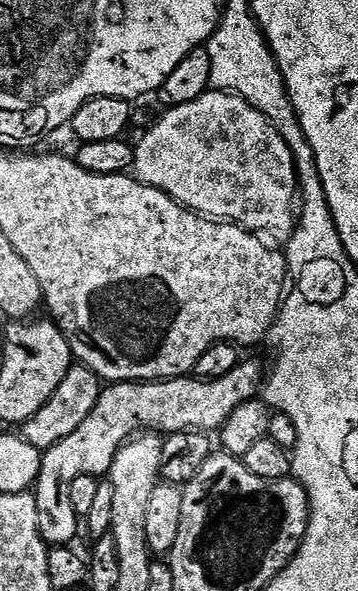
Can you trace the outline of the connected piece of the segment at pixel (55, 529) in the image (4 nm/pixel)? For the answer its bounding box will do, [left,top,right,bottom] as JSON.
[35,359,266,547]

